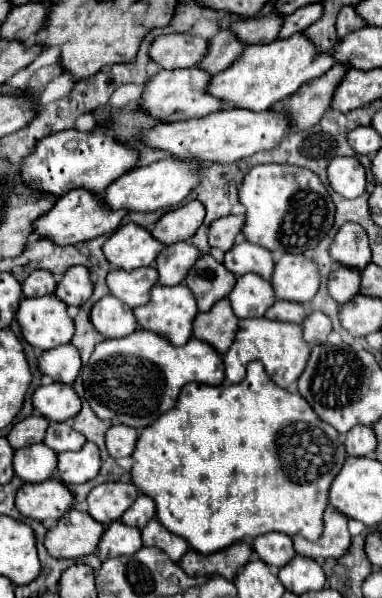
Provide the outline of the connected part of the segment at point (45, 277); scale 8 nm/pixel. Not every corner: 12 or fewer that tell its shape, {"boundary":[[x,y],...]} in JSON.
{"boundary":[[36,270],[24,280],[24,296],[54,294],[56,278]]}

